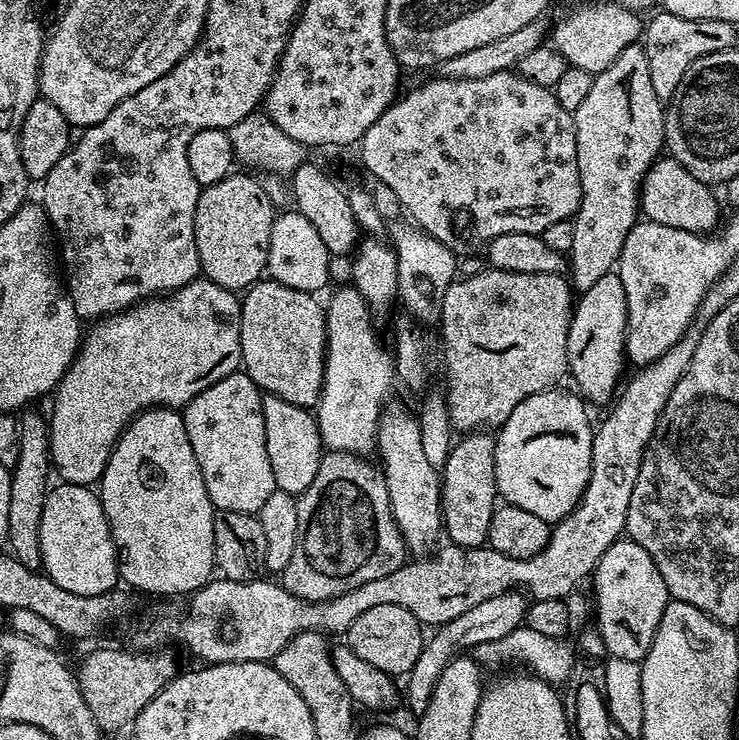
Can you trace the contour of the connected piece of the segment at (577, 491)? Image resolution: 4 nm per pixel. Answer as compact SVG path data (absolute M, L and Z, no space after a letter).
M560 391L539 392L530 398L526 398L518 406L514 406L510 418L506 418L506 422L500 425L496 436L496 490L502 497L503 503L518 506L522 510L527 510L529 514L538 514L538 518L549 522L561 520L566 514L570 514L575 510L576 503L580 501L582 494L586 490L588 479L590 478L590 470L592 469L592 434L594 424L588 421L588 412L584 409L586 407L585 401L575 391L572 391L573 393Z

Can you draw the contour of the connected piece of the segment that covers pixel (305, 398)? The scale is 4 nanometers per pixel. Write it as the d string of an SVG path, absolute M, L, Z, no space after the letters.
M261 278L247 289L246 295L240 300L240 363L243 371L248 373L248 377L260 387L261 393L269 396L277 396L286 402L294 402L294 406L302 406L309 410L315 409L320 400L320 391L324 385L324 351L328 349L328 322L326 319L326 308L323 303L316 301L317 297L311 292L294 290L290 286L280 284L271 278Z

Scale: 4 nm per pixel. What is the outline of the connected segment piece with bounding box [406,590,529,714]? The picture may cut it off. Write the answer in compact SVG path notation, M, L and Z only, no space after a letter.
M520 590L503 592L494 598L488 598L486 602L480 602L474 606L474 610L466 610L466 614L458 614L450 622L439 625L436 632L425 639L422 646L422 654L418 654L418 662L409 670L406 683L408 683L408 692L406 688L406 704L413 714L419 714L426 710L430 698L434 694L434 688L443 671L446 670L449 663L455 660L458 654L467 653L467 648L476 648L479 644L495 645L506 634L510 634L515 628L521 627L525 623L528 615L529 601L525 593Z

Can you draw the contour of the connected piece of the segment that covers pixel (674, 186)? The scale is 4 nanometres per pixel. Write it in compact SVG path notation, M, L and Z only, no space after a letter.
M661 158L652 165L640 186L640 211L645 217L662 226L674 226L678 230L690 230L697 234L711 234L721 227L720 204L711 187L703 184L686 166L677 160Z

